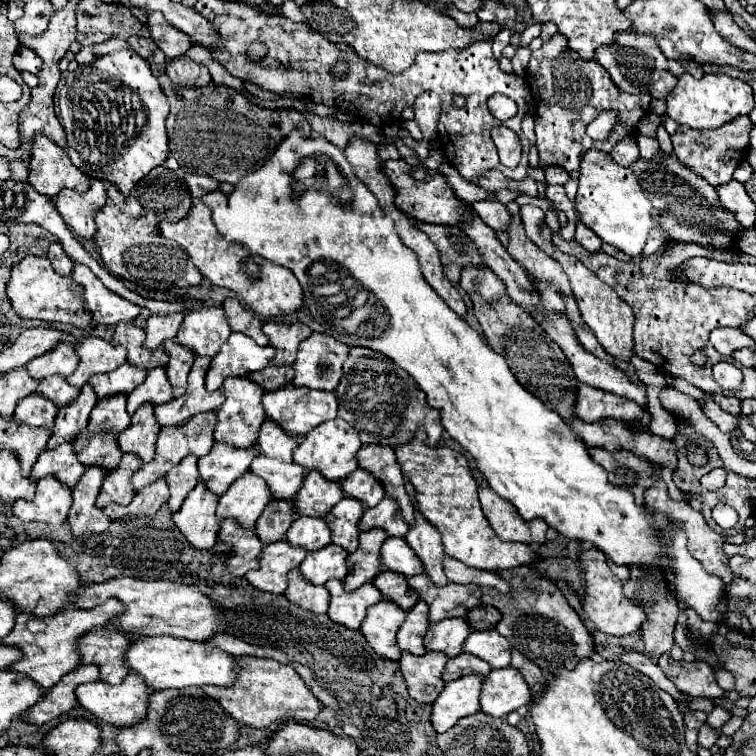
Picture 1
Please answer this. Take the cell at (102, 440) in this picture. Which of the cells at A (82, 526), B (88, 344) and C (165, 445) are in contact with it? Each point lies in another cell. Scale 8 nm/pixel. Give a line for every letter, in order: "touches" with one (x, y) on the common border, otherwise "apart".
A: touches (97, 465)
B: apart
C: apart

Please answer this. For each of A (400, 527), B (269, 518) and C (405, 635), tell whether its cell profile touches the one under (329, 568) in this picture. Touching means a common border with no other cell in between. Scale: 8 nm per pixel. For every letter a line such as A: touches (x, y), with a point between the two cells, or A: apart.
A: apart
B: apart
C: apart

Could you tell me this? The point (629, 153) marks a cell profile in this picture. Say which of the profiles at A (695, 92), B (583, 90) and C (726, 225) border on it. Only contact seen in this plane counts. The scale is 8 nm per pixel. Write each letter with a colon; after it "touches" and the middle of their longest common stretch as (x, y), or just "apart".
A: apart
B: touches (620, 140)
C: touches (622, 164)

